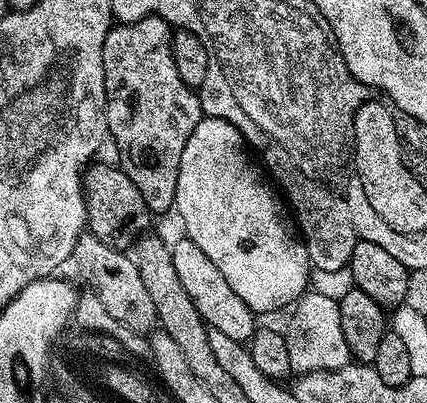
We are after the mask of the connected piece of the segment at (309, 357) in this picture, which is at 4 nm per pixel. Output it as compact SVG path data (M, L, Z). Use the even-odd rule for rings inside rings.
M307 290L298 297L292 311L294 317L290 325L284 328L284 335L288 342L290 367L295 373L331 372L351 363L348 342L340 330L340 306L335 297L330 297L326 292Z

